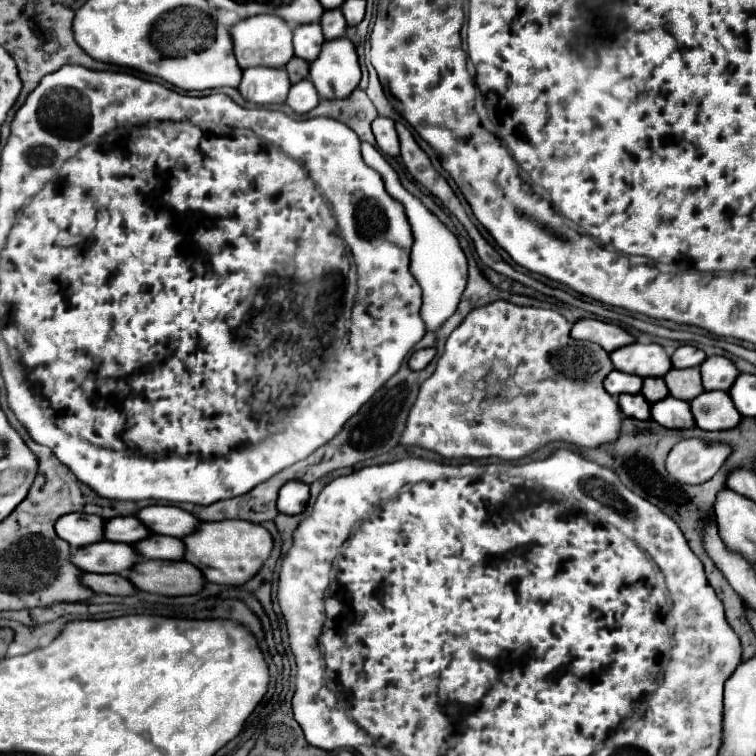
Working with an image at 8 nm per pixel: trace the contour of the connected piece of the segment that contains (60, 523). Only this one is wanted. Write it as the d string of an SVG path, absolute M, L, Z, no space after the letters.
M65 514L55 524L57 536L63 540L93 540L93 542L69 542L73 548L89 546L105 538L105 520L93 514Z

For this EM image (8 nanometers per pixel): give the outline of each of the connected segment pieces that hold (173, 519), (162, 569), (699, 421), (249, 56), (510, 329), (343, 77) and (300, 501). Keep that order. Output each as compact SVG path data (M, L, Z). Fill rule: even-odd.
M147 506L137 512L137 518L155 534L185 538L187 534L193 534L201 520L197 520L193 514L177 508L177 506Z
M141 560L127 578L143 592L163 596L191 596L205 586L205 576L187 560Z
M703 392L691 400L691 412L695 424L703 430L729 430L735 428L741 420L741 414L735 410L727 392Z
M261 14L255 18L245 18L237 22L231 28L231 36L235 42L235 56L239 66L251 68L251 66L267 66L267 68L283 68L293 58L293 30L289 28L283 18L275 18L273 14Z
M497 300L479 308L473 308L467 318L453 330L452 334L446 341L445 352L437 364L437 370L431 378L427 378L421 388L419 388L419 396L409 412L407 418L407 426L405 432L399 440L401 446L419 446L425 450L433 450L439 456L447 458L447 460L459 460L459 458L469 458L469 460L483 460L483 458L499 458L499 460L521 460L525 456L531 456L533 452L541 450L543 446L551 444L551 442L567 442L573 444L577 448L599 448L603 444L613 444L619 440L621 434L621 408L617 404L617 400L607 394L607 390L603 388L603 380L607 378L607 374L613 370L611 358L609 354L601 348L595 346L591 342L583 342L583 340L575 340L571 338L571 322L567 322L559 312L555 310L545 310L545 308L533 308L533 306L517 306L505 300ZM481 324L493 324L493 330L479 330Z
M349 38L325 42L319 58L311 62L309 78L321 98L347 98L361 80L357 52Z
M289 480L279 490L277 510L287 516L303 514L307 502L309 502L309 484L305 484L303 480Z

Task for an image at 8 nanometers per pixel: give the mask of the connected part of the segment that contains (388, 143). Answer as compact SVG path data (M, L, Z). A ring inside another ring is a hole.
M375 118L373 122L373 134L375 134L375 140L377 140L377 146L383 154L387 156L399 156L399 138L397 138L397 132L395 132L395 122L389 120L389 118Z

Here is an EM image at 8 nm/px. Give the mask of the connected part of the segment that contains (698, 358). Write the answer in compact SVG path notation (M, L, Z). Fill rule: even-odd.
M685 344L675 350L675 354L671 356L671 362L673 362L673 366L699 366L705 358L707 356L703 350Z

